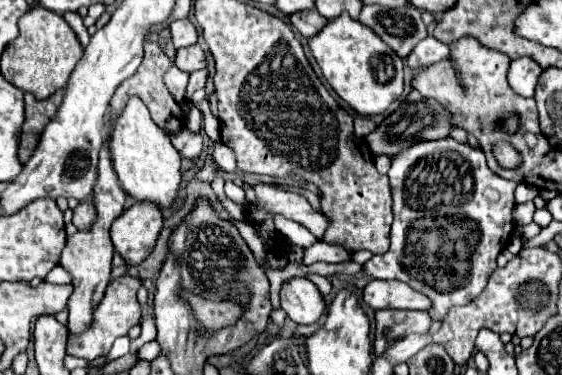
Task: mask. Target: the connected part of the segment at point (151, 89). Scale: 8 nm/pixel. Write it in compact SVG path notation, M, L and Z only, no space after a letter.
M146 40L144 60L142 60L140 68L136 70L134 76L130 76L128 80L124 80L124 82L116 88L116 92L114 92L114 96L112 96L112 102L110 102L112 112L110 112L110 122L108 122L108 128L106 128L106 136L108 136L108 132L110 132L110 126L112 126L114 118L118 116L118 112L122 112L122 108L124 108L124 104L126 104L126 100L128 100L130 96L142 98L142 102L144 102L144 104L148 106L148 110L150 110L152 120L154 120L160 128L164 128L164 130L170 132L170 134L176 132L176 130L180 130L180 124L182 124L182 110L180 110L180 106L176 104L176 100L172 98L172 94L168 92L166 84L164 84L164 74L166 74L168 68L172 68L172 66L174 66L174 62L162 52L162 48L160 48L156 42Z

